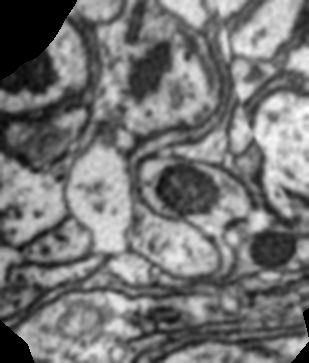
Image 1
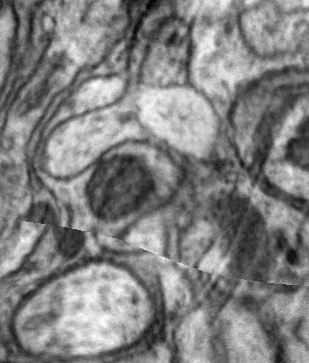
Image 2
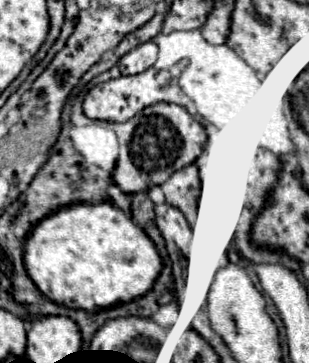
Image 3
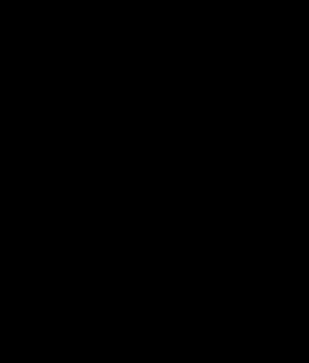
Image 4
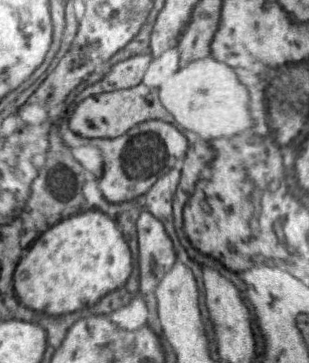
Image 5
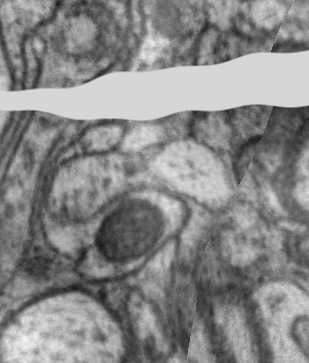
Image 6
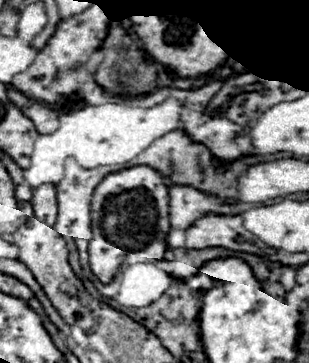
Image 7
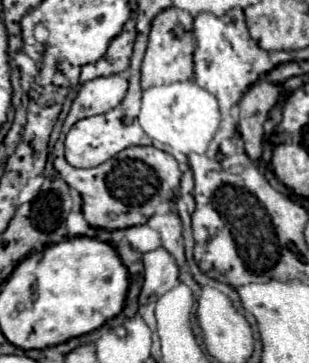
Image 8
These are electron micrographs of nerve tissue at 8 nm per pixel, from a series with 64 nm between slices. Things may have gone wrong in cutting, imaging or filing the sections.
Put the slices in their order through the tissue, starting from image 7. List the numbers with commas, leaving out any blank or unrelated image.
7, 3, 6, 5, 1, 2, 8

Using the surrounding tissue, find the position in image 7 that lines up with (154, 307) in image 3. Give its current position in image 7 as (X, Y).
(275, 289)

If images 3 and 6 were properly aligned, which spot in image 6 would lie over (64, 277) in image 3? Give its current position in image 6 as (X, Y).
(34, 356)

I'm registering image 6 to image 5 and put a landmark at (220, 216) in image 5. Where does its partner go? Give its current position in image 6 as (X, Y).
(231, 245)

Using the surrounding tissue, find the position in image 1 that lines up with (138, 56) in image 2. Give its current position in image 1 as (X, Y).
(82, 268)

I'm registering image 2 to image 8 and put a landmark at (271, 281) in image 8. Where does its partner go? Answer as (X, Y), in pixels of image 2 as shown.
(291, 295)

